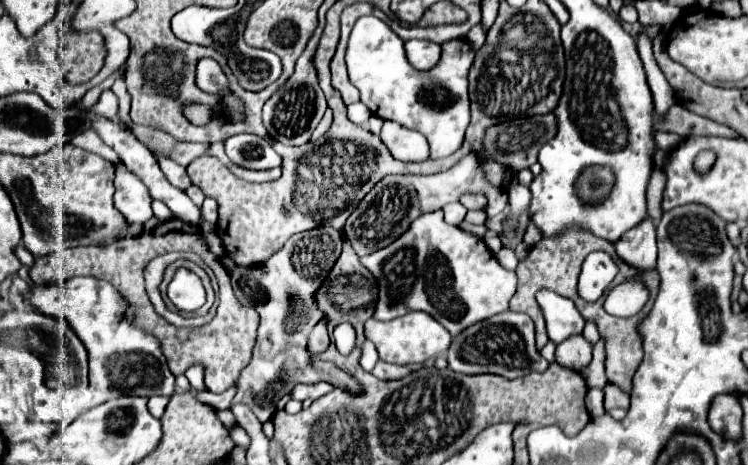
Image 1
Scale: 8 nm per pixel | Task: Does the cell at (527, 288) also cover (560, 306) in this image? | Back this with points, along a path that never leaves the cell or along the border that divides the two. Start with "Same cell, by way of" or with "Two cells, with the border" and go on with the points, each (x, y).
Two cells, with the border (546, 321), (542, 309), (540, 309), (536, 301), (538, 291), (549, 289), (558, 293), (558, 295), (569, 297), (574, 303)

